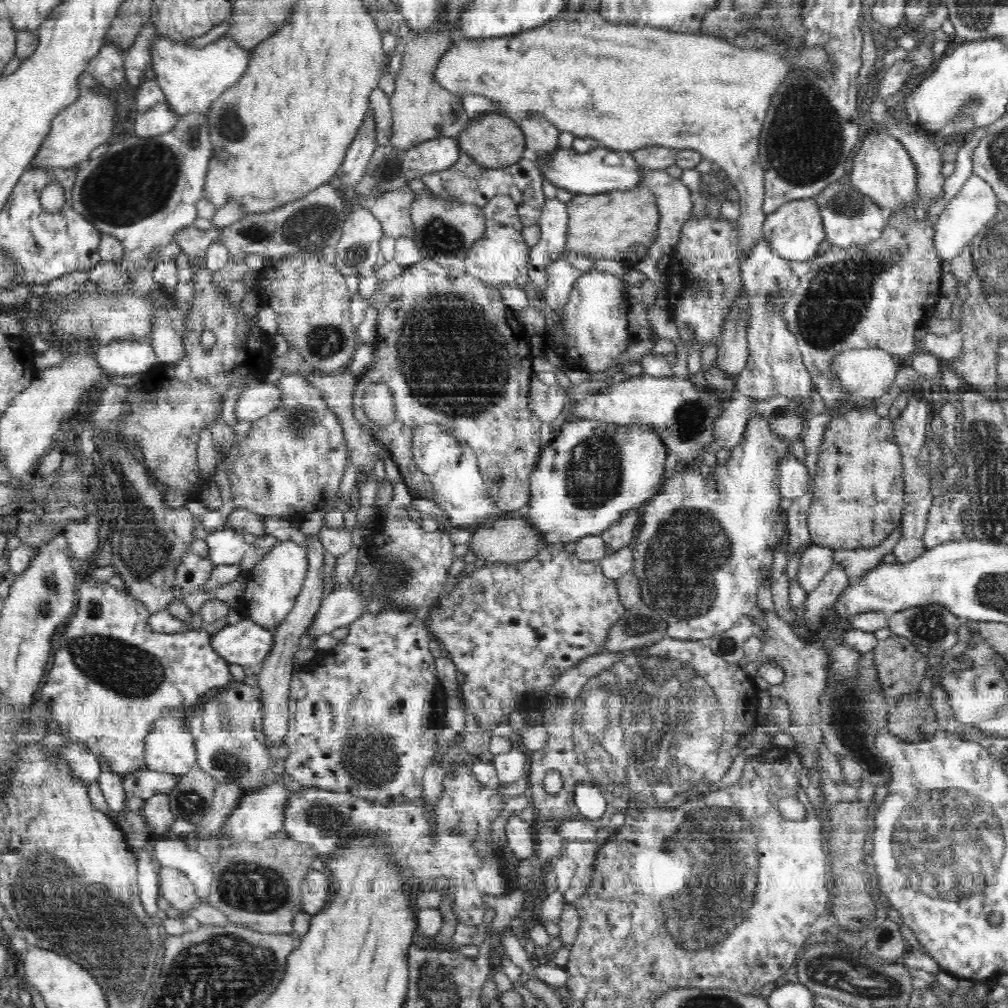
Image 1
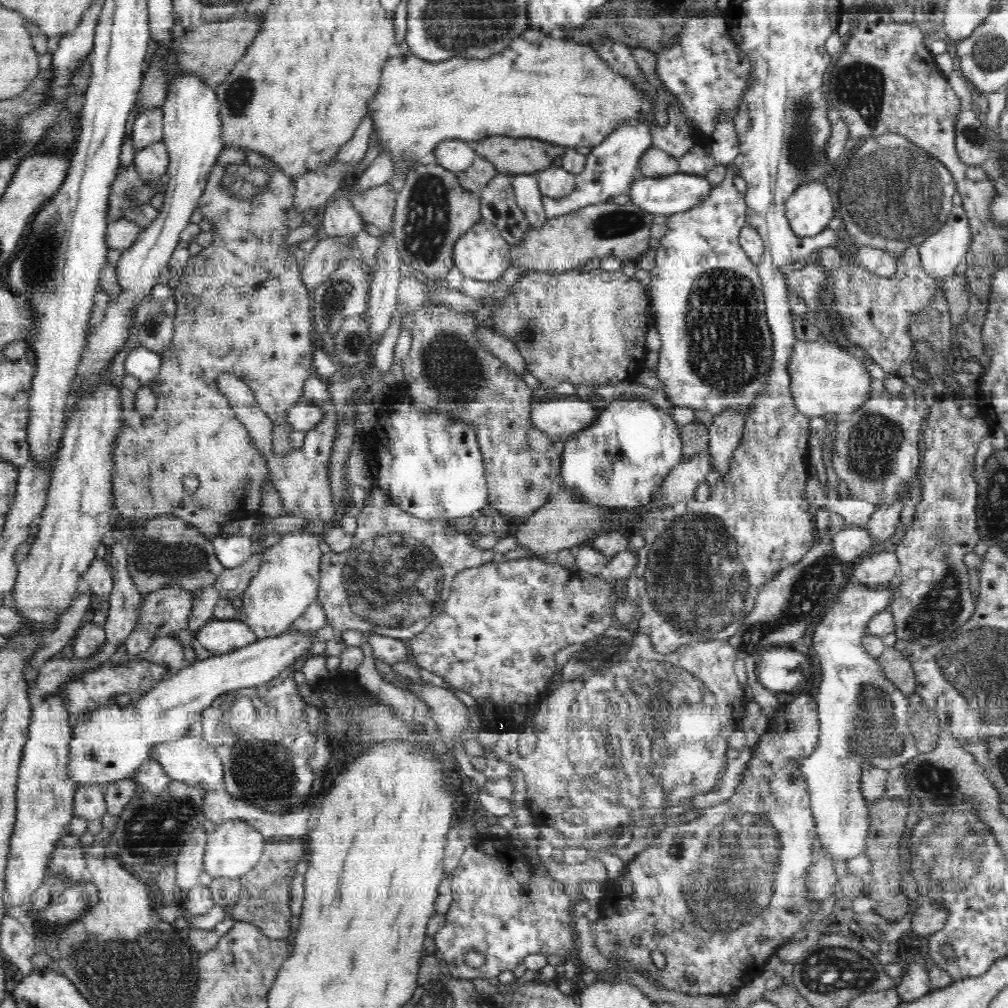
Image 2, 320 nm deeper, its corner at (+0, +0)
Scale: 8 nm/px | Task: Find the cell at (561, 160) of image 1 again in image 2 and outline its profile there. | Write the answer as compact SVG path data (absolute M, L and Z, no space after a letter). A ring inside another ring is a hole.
M678 172L660 177L638 176L629 184L627 193L631 198L630 200L636 204L636 206L650 214L672 215L692 208L692 206L696 205L698 201L701 201L713 187L712 183L703 175L691 175Z

